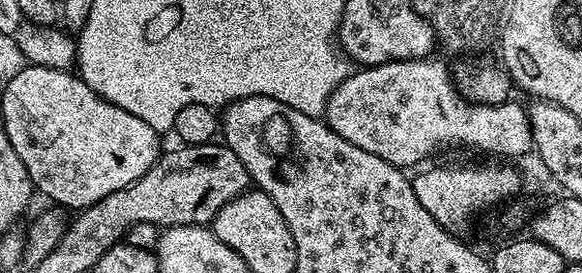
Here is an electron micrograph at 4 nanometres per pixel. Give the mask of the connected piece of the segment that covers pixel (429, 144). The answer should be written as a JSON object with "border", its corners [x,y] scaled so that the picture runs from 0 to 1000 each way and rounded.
{"border":[[[751,209],[739,212],[713,212],[696,223],[670,223],[665,234],[639,238],[619,249],[605,264],[593,293],[574,326],[572,348],[562,370],[560,407],[555,436],[560,443],[567,473],[579,495],[586,495],[600,524],[607,524],[610,538],[619,538],[624,553],[632,553],[637,568],[648,568],[651,582],[662,586],[675,608],[691,619],[704,619],[703,612],[730,586],[741,571],[751,546],[758,538],[813,538],[826,553],[837,553],[847,568],[868,568],[871,582],[885,582],[878,575],[895,575],[905,560],[912,560],[918,542],[914,509],[914,458],[909,451],[904,388],[892,385],[883,363],[866,374],[863,385],[830,385],[808,374],[802,359],[792,355],[787,326],[782,315],[780,286],[773,249],[751,220]]]}

